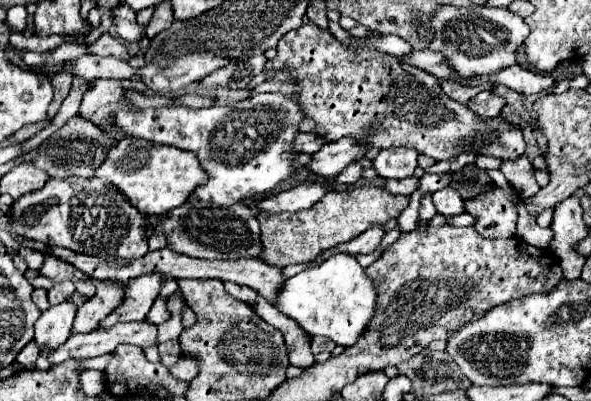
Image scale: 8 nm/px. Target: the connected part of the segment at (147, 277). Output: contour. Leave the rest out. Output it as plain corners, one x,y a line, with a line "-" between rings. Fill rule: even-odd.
143,274
131,280
125,288
123,304
101,322
101,328
109,328
119,320
125,320
125,322
143,320
151,310
153,302
157,300
165,280
169,280
169,276
163,276
163,274

